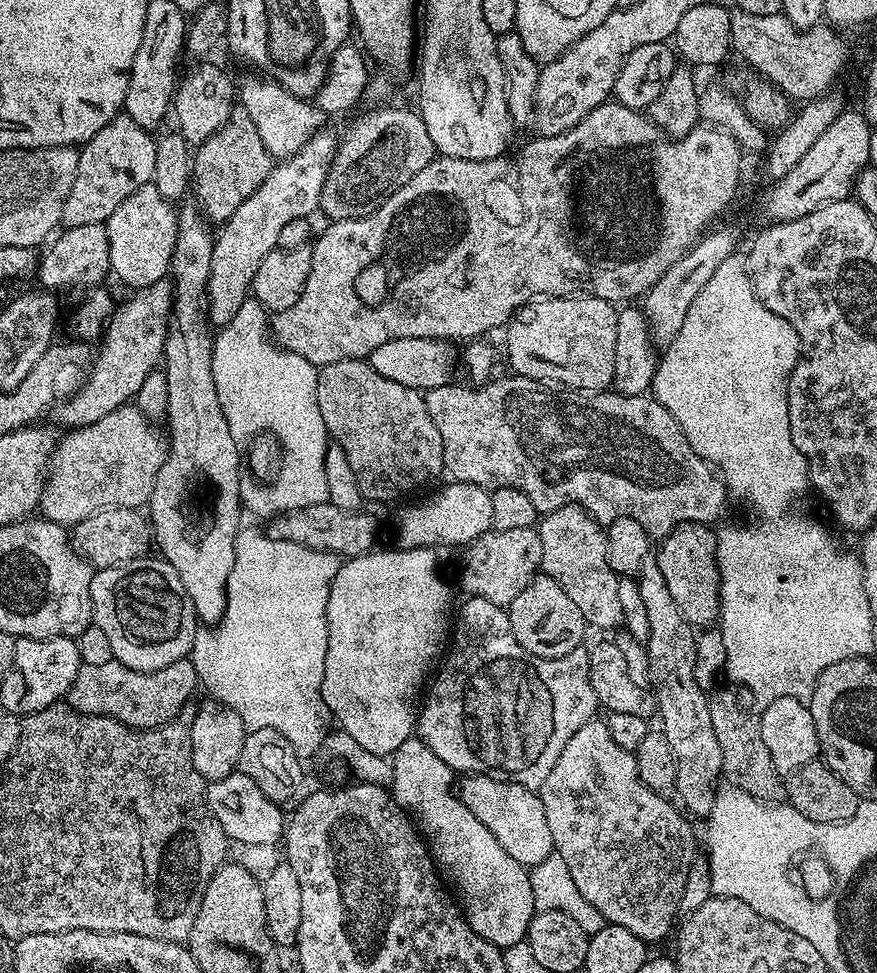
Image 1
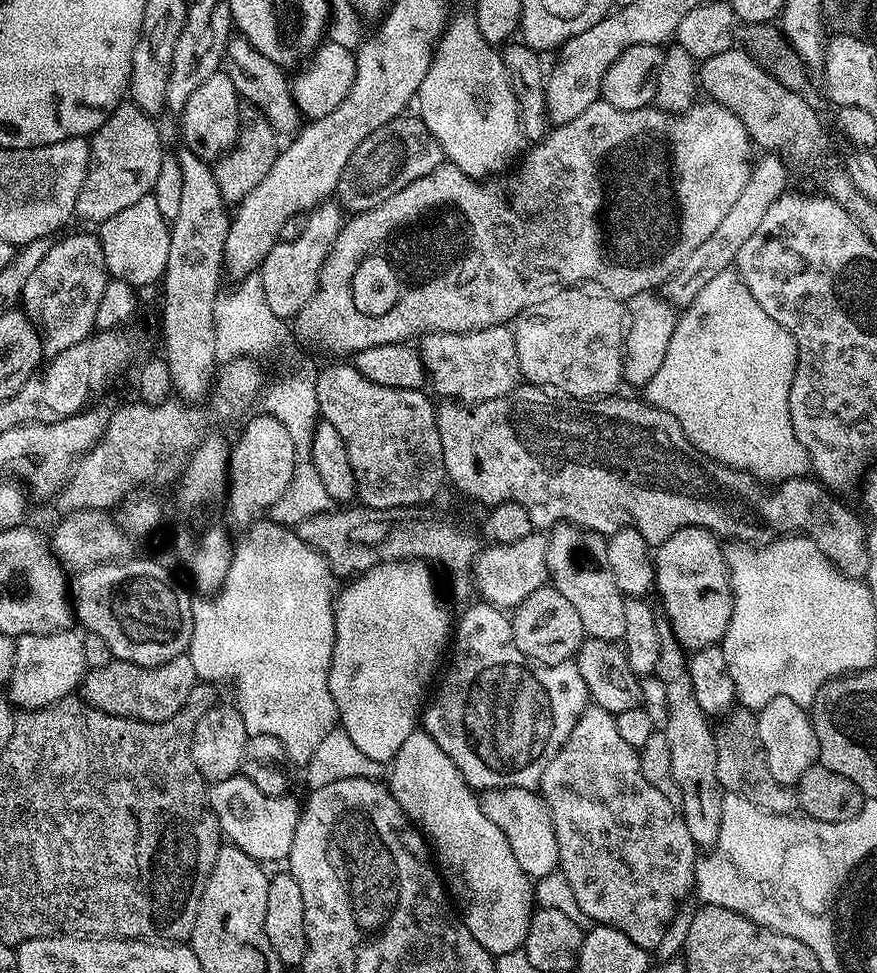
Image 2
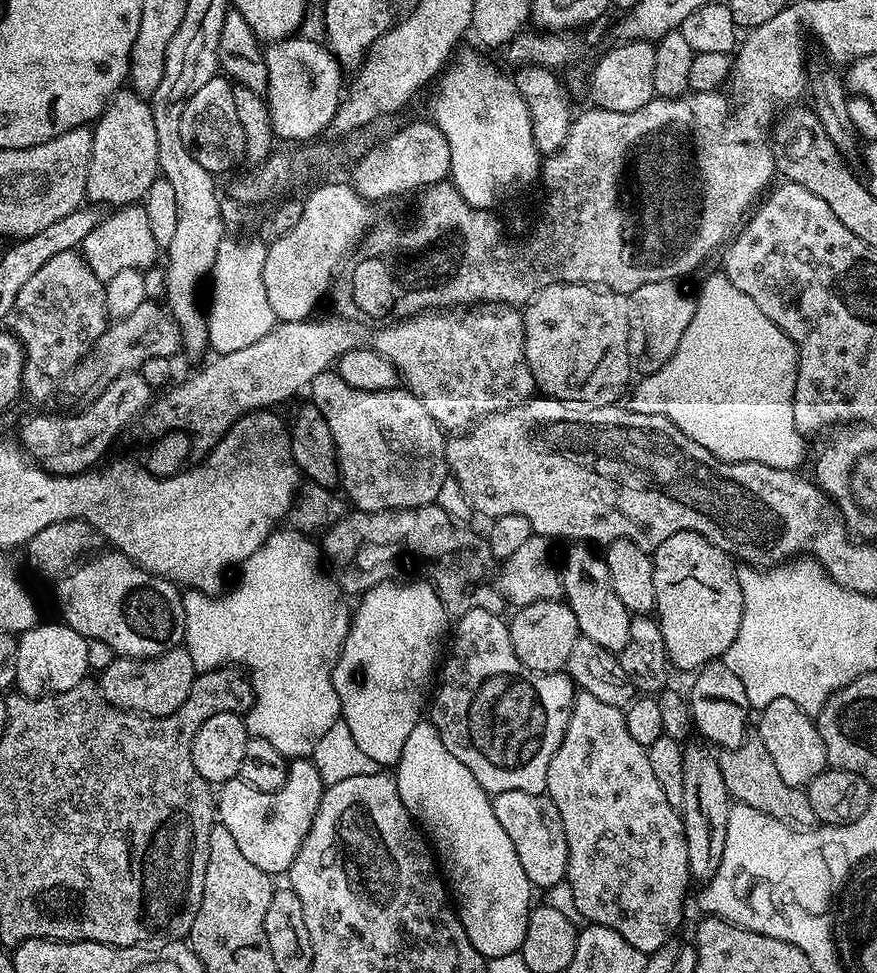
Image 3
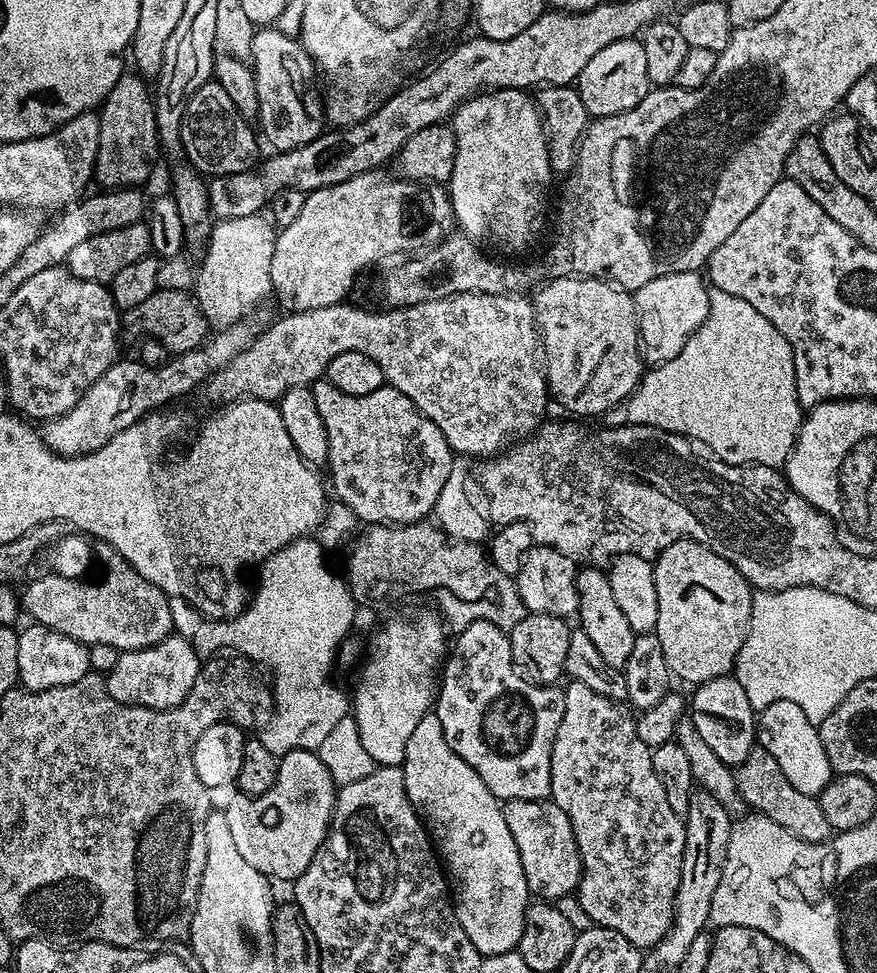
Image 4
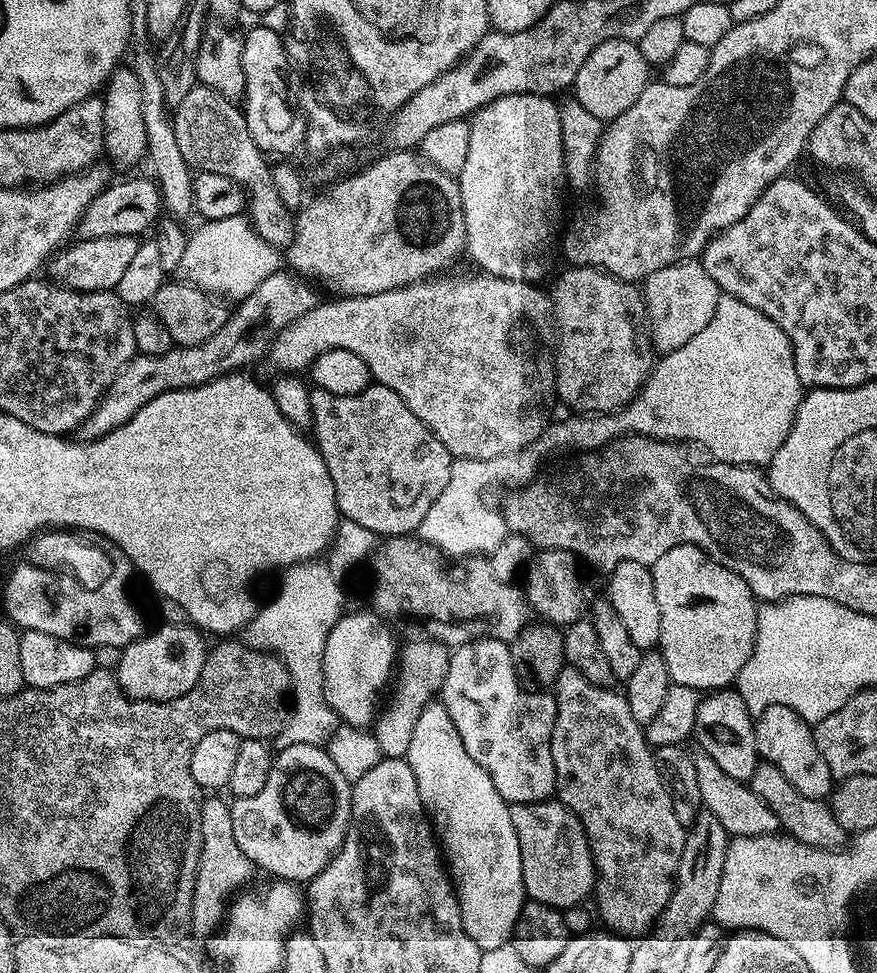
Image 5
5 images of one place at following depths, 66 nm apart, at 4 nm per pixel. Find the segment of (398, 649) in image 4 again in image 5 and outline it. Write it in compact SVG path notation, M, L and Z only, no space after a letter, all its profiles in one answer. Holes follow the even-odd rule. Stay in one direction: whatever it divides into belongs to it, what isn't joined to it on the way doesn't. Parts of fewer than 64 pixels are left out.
M419 638L413 644L399 649L398 671L391 685L392 697L387 697L386 703L379 709L374 721L374 737L380 747L381 757L404 758L410 747L410 736L418 721L420 711L433 703L434 697L444 685L448 669L449 649L439 642L428 638ZM396 684L396 685L395 685ZM388 704L388 705L387 705ZM376 728L376 730L375 730Z

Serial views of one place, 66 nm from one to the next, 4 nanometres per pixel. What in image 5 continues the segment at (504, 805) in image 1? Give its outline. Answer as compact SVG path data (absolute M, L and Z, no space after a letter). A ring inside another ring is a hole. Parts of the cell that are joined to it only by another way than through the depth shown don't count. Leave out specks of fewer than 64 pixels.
M552 798L542 800L539 804L513 804L511 810L514 834L518 834L518 850L522 854L522 874L527 899L561 910L583 905L584 899L593 895L596 886L596 863L592 860L588 835L585 834L580 819L569 808Z

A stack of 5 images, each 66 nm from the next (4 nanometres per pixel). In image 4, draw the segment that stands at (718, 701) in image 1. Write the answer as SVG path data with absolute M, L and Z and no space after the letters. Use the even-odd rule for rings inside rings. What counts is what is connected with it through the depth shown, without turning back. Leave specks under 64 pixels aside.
M752 748L750 754L746 754L746 762L735 765L734 773L738 794L753 813L778 822L778 826L790 830L790 834L806 842L822 844L833 835L834 829L830 822L826 822L826 814L822 814L819 799L794 790L794 786L790 786L789 780L786 779L786 774L782 774L777 760L764 748Z

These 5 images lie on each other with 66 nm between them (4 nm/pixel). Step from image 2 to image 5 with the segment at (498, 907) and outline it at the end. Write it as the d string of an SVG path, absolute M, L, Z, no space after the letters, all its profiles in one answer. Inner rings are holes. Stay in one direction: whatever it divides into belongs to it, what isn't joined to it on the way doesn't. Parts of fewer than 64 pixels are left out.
M439 702L430 703L420 711L404 758L414 772L424 811L429 817L441 855L446 861L452 886L456 890L456 900L460 903L462 926L481 952L498 950L498 946L511 941L518 914L526 903L522 854L518 850L518 834L514 834L511 807L502 798L502 794L494 790L490 774L486 774L486 770L482 770L482 766L478 766L467 754L457 728L450 721L443 704Z

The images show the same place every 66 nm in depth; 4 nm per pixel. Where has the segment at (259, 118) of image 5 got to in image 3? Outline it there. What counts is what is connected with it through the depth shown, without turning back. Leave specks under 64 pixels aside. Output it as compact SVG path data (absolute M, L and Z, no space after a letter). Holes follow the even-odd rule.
M289 38L287 40L277 40L269 43L267 47L263 49L264 61L266 62L266 70L268 71L268 90L266 93L266 99L268 102L268 113L272 119L272 131L277 137L280 136L284 140L312 140L319 132L328 132L333 118L336 116L336 111L340 108L340 102L342 99L342 89L345 87L344 76L342 66L336 61L336 55L328 51L327 47L323 43L315 44L312 40L296 40L297 38Z

